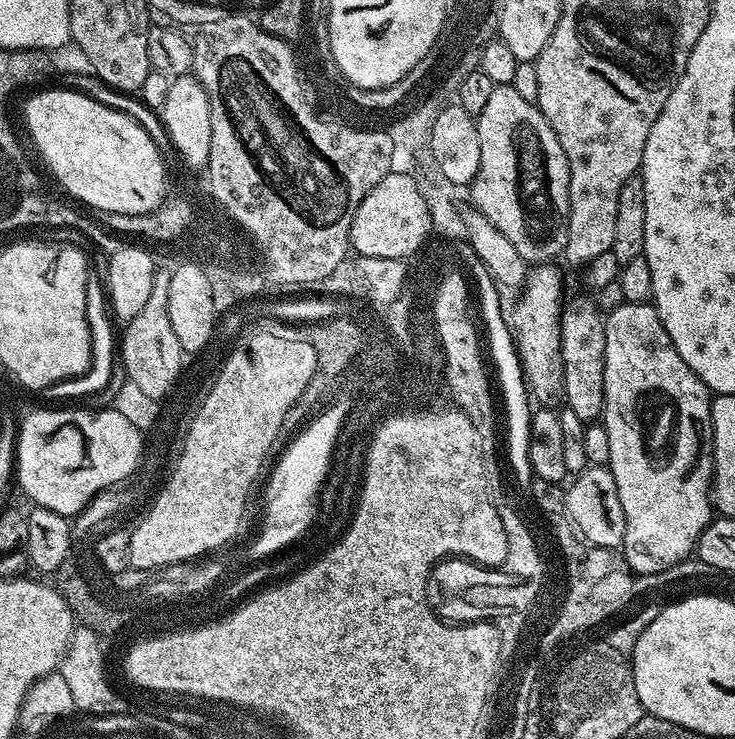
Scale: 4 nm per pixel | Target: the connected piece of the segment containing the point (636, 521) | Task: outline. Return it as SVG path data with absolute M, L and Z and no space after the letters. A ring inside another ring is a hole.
M651 303L647 304L622 304L613 312L607 313L604 329L606 330L606 374L604 375L604 414L602 423L606 430L606 435L610 437L610 458L606 467L614 474L614 486L618 486L618 502L622 502L622 510L626 518L626 534L622 545L623 561L632 568L632 571L639 575L650 575L655 572L666 571L670 567L678 563L682 563L689 559L697 551L700 535L706 530L706 526L712 523L714 519L714 501L712 498L712 398L713 393L708 391L708 387L702 382L702 378L698 378L698 374L694 374L694 370L690 370L690 366L686 366L686 362L682 362L682 354L678 354L678 350L674 350L674 342L670 342L670 334L666 334L666 326L662 326L662 322L658 318L655 307Z

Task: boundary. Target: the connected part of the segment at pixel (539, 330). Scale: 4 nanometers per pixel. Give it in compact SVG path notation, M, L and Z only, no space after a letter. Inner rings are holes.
M547 263L535 265L526 279L524 287L515 303L518 306L516 312L516 326L520 332L522 349L526 362L522 365L531 397L541 407L555 407L563 401L565 386L565 371L562 367L561 352L561 314L564 309L562 294L562 274L556 268L557 265Z

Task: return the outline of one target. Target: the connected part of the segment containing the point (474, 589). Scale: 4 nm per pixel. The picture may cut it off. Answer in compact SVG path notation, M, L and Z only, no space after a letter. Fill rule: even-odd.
M440 552L440 556L428 560L428 572L424 572L424 608L440 628L496 628L497 616L492 608L478 608L478 600L484 600L484 580L474 580L474 560L456 552Z

